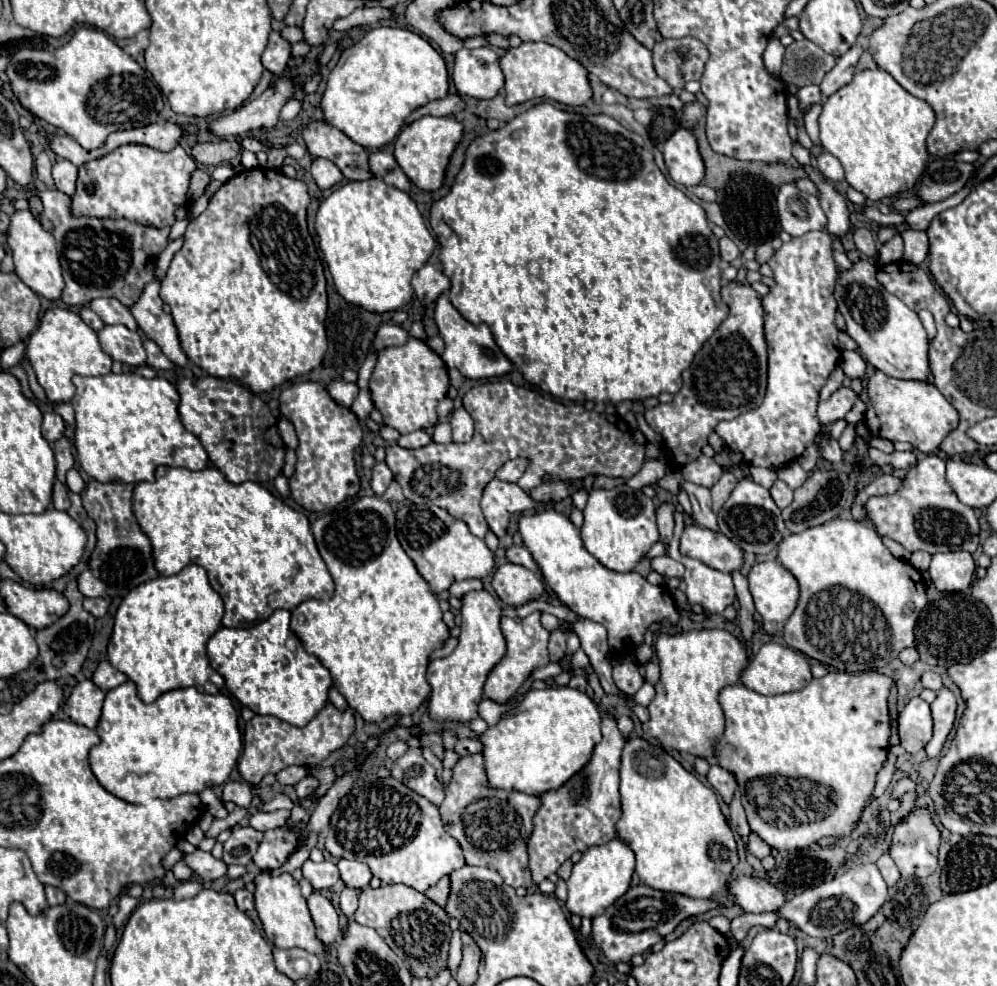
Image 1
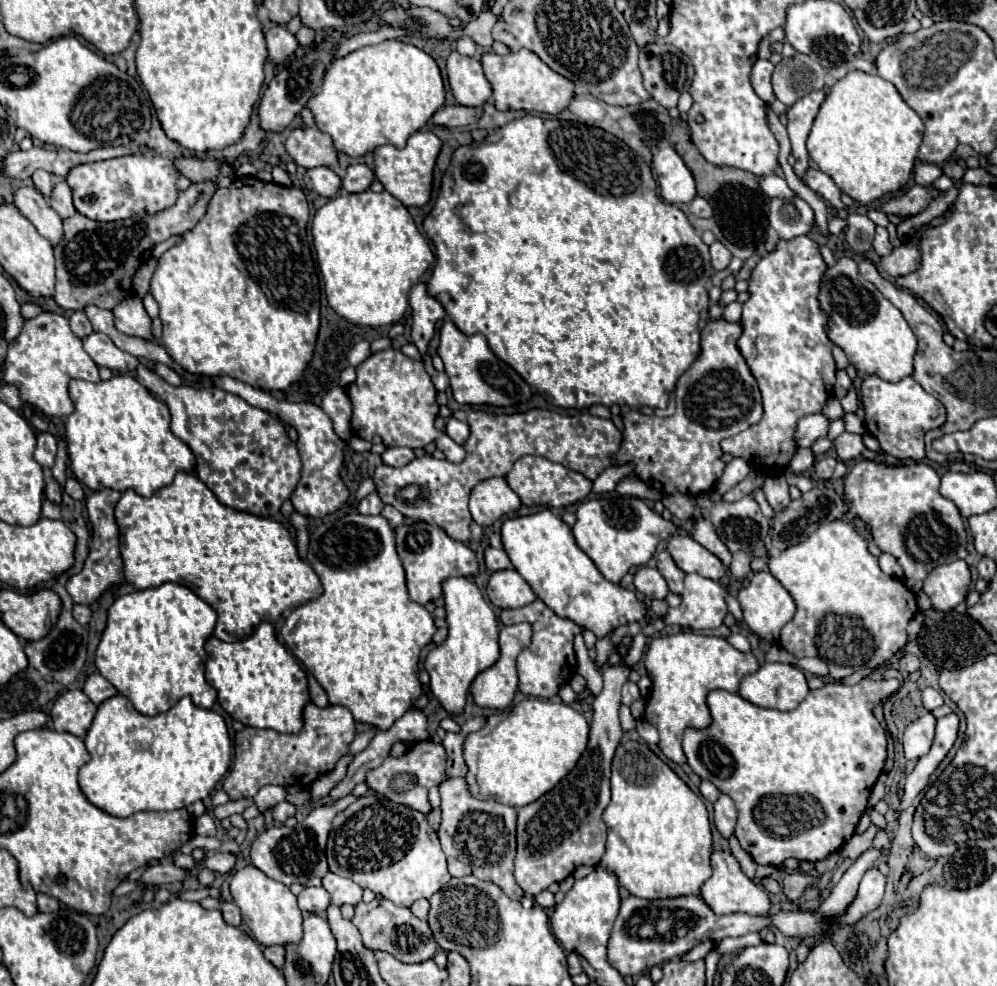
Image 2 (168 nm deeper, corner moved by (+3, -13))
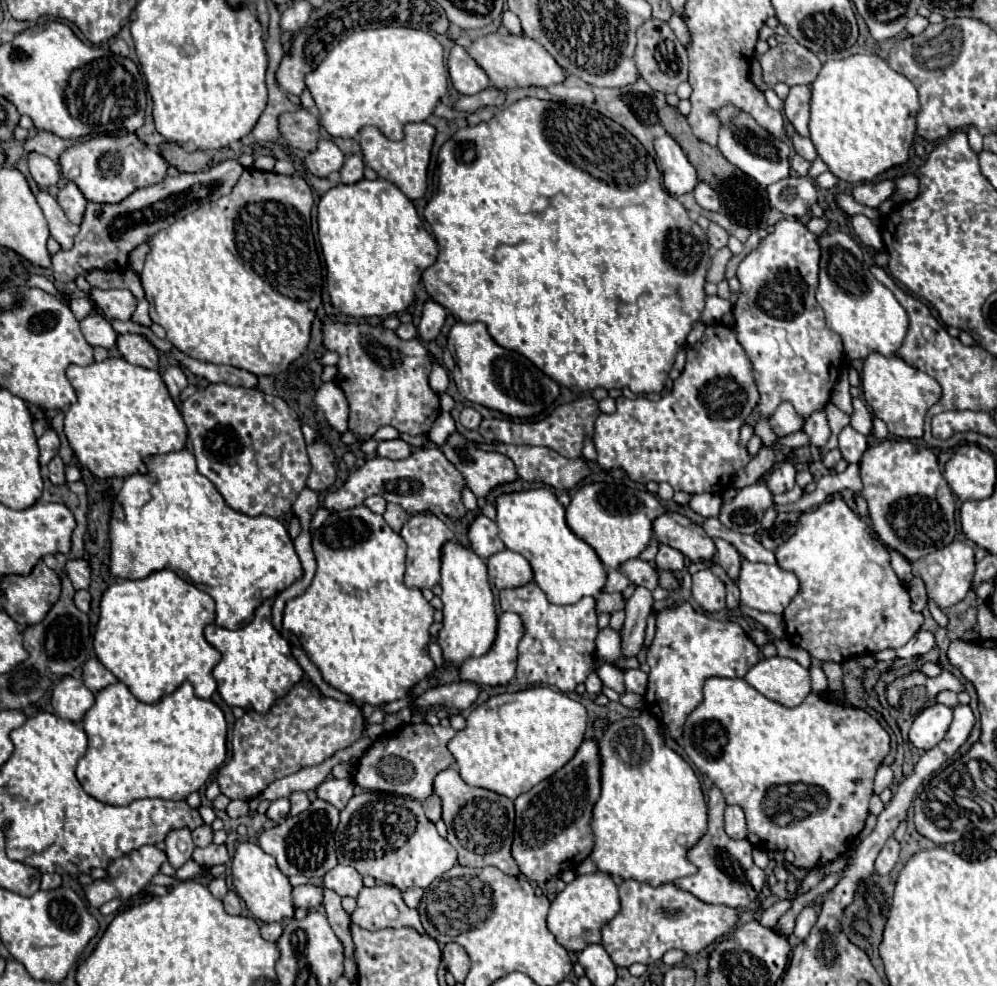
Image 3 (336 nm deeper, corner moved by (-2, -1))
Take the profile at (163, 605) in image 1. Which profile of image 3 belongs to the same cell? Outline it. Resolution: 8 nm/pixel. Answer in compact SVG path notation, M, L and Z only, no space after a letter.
M158 570L142 580L120 580L108 586L102 596L100 620L94 634L94 650L98 660L142 702L158 702L184 682L194 686L198 698L208 700L216 690L212 668L220 660L220 652L204 638L204 628L214 622L214 616L214 600L194 584L176 576L172 570Z

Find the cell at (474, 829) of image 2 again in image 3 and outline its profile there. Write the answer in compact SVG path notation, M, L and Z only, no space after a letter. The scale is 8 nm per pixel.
M454 766L434 778L434 792L442 798L442 818L448 826L448 842L458 852L458 864L474 868L496 866L508 876L520 876L510 852L514 836L514 802L510 798L486 788L468 786Z

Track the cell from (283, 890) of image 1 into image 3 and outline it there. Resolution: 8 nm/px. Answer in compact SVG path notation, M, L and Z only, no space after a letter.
M242 842L236 846L236 852L232 856L232 876L234 876L234 888L238 896L246 902L254 918L262 922L282 922L284 918L294 916L296 906L292 902L292 884L280 872L276 860L266 852L262 852L258 844Z

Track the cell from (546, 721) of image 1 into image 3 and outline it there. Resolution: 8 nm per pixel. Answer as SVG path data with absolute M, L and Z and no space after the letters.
M532 686L520 692L512 694L506 692L492 696L488 702L480 704L468 716L468 726L450 740L448 748L454 754L460 776L466 784L480 786L514 800L522 792L532 790L538 782L550 778L576 754L576 750L584 740L586 726L588 726L588 712L580 702L568 698L560 690L552 690L548 686Z

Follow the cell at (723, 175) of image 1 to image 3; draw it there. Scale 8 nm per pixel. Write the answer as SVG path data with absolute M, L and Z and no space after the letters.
M664 106L662 110L658 110L658 116L660 116L660 124L666 128L666 132L670 136L674 136L674 140L678 140L678 144L682 144L682 150L686 152L686 156L690 156L690 164L694 164L694 168L698 172L698 180L710 184L718 192L718 196L722 200L722 212L730 218L730 222L734 222L738 226L746 226L746 228L758 228L762 224L764 212L768 214L768 210L770 210L766 188L762 188L758 182L748 178L734 164L730 164L716 146L702 144L702 140L698 140L690 132L690 124L688 124L686 116L682 116L676 108Z

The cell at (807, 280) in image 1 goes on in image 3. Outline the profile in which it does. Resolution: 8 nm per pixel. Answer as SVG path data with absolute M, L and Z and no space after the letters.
M786 218L774 226L774 232L768 234L760 246L750 252L738 266L740 280L740 298L734 304L736 318L736 334L742 344L746 356L754 366L754 376L760 392L760 404L748 416L748 424L756 426L760 418L772 418L774 410L782 402L790 402L796 412L808 418L814 412L822 410L830 392L838 380L838 372L843 370L844 350L842 340L836 332L832 332L824 322L824 312L818 306L814 292L818 288L818 262L820 262L820 244L818 236L808 230L802 220Z

